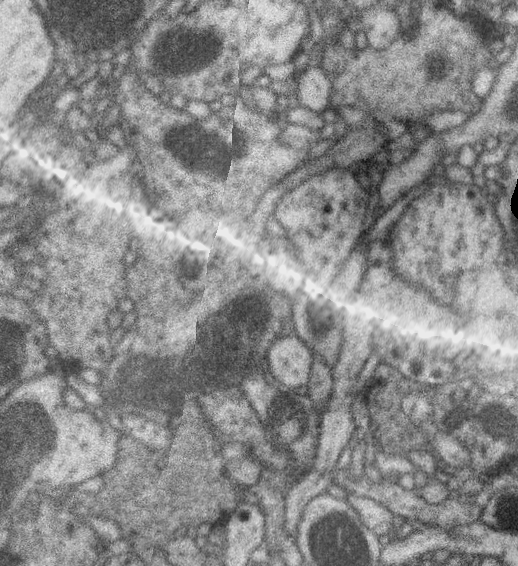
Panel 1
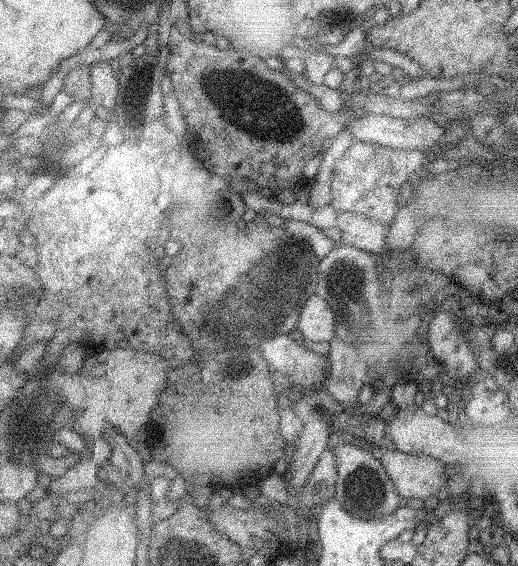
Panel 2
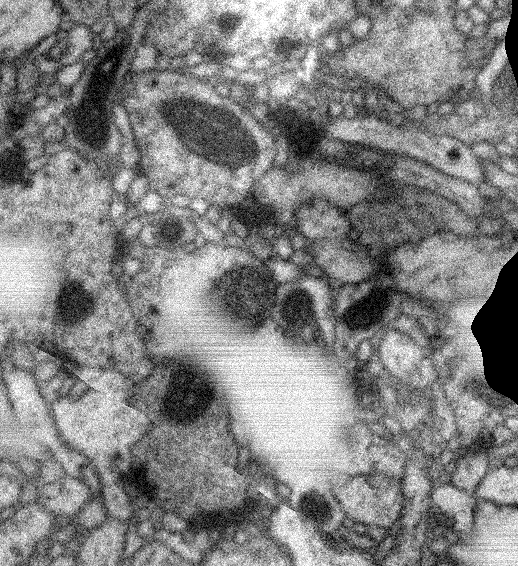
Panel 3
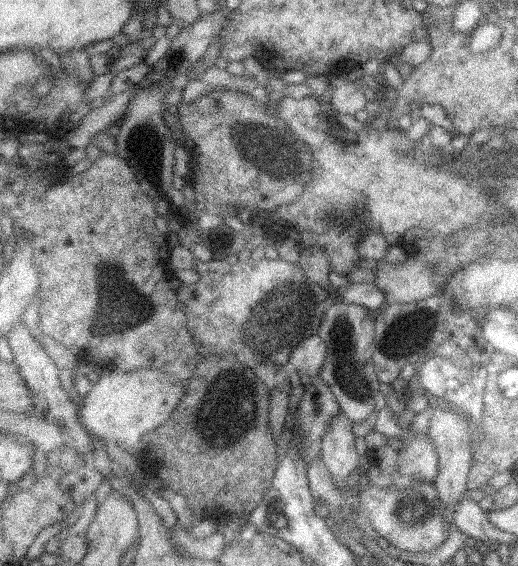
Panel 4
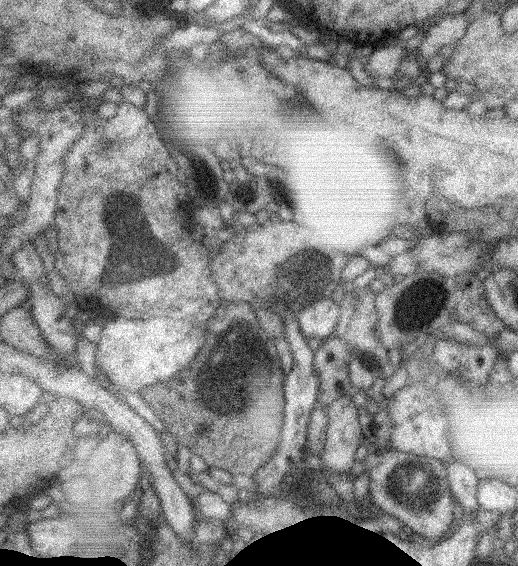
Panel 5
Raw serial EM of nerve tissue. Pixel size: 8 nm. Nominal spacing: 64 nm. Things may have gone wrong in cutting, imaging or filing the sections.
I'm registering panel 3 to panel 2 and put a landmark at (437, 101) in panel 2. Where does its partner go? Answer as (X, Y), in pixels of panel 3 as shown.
(386, 124)

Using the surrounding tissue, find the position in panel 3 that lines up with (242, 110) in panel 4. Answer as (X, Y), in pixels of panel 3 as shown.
(188, 98)

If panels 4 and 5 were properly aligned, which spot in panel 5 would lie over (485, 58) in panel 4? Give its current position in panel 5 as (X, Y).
(517, 37)

